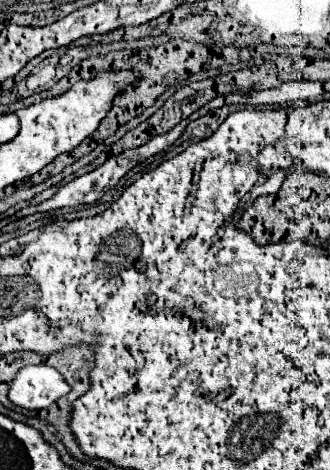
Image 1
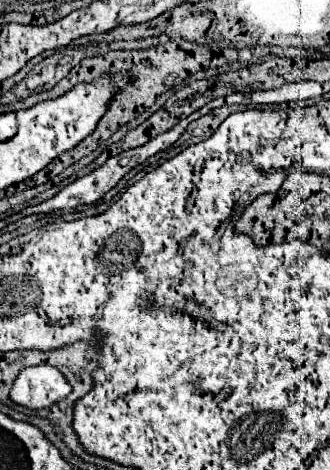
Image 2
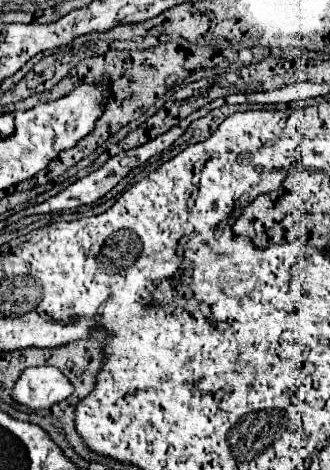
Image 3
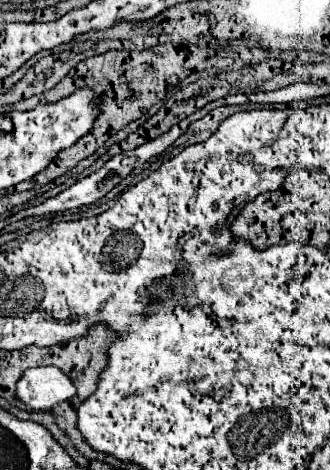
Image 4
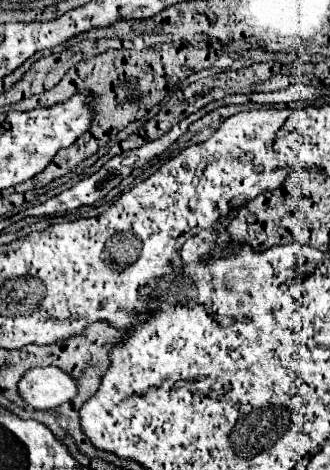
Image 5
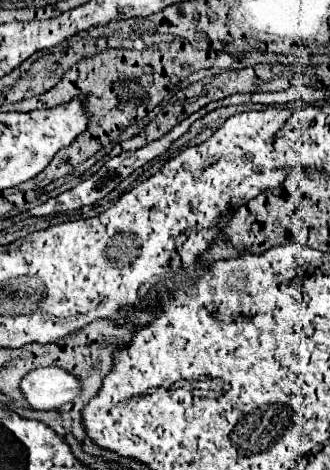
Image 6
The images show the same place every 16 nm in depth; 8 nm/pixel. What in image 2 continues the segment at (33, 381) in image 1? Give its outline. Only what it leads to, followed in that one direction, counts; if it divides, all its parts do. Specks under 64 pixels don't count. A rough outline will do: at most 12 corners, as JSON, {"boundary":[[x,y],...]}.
{"boundary":[[54,366],[24,368],[10,392],[30,410],[50,408],[72,392]]}

